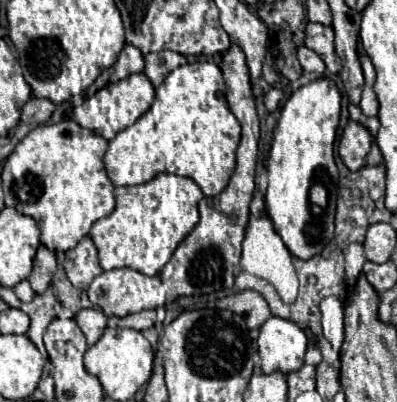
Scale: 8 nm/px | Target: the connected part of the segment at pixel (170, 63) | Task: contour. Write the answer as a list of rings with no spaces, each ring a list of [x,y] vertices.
[[[154,52],[154,54],[146,54],[144,62],[146,62],[144,74],[150,78],[152,86],[158,88],[164,82],[164,78],[180,64],[186,64],[187,59],[178,52]]]

